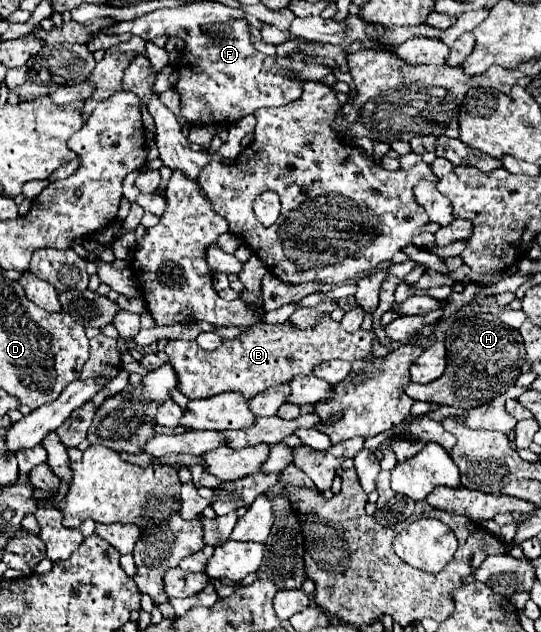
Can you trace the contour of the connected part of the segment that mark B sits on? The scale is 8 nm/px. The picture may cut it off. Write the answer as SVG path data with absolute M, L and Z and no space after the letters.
M326 315L316 323L316 327L296 329L288 323L258 323L242 331L236 339L224 339L222 345L214 351L202 349L194 339L192 341L168 341L166 353L170 365L178 373L180 391L188 399L204 399L224 391L240 391L246 399L258 395L260 391L282 385L292 379L292 375L312 375L314 369L330 359L342 361L362 361L372 357L376 333L374 331L344 331L336 321Z

